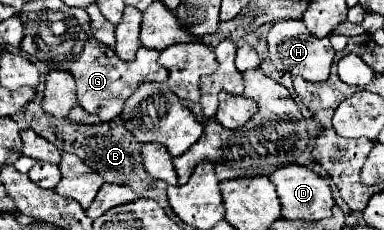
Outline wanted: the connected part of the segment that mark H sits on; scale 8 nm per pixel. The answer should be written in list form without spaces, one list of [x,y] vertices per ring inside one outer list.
[[[286,20],[272,26],[268,32],[268,52],[272,62],[280,72],[288,72],[292,76],[302,76],[308,82],[324,82],[330,76],[330,66],[334,58],[334,48],[330,38],[314,38],[302,20]]]

